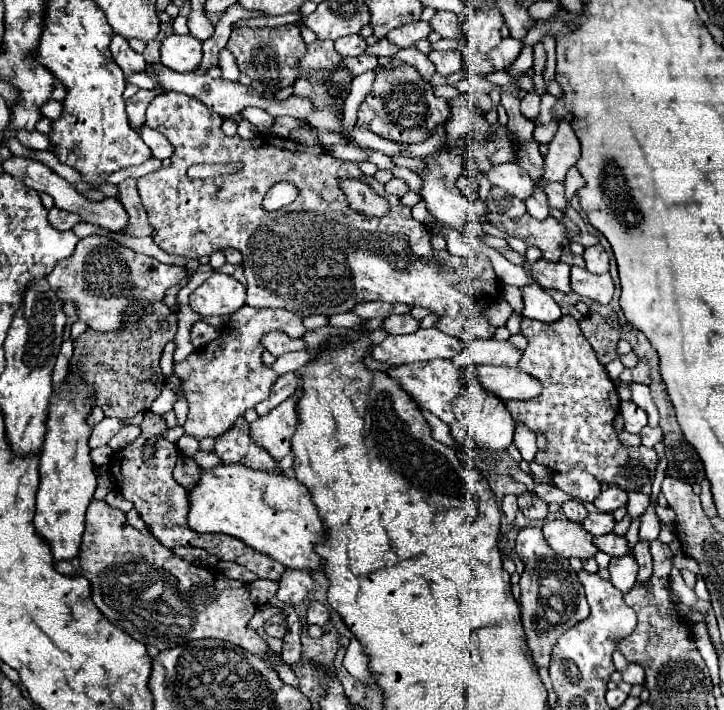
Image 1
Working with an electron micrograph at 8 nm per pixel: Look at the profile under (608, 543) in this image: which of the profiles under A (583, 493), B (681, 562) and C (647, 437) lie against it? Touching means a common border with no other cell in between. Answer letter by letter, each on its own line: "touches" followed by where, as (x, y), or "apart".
A: apart
B: apart
C: apart

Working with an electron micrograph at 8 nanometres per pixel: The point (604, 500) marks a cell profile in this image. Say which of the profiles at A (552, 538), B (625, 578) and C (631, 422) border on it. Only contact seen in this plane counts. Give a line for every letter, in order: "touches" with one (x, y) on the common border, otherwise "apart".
A: apart
B: apart
C: apart

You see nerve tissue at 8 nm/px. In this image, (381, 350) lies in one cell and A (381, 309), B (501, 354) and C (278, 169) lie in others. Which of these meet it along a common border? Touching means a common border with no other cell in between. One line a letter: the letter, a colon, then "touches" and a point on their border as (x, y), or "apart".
A: apart
B: touches (459, 351)
C: touches (450, 334)

